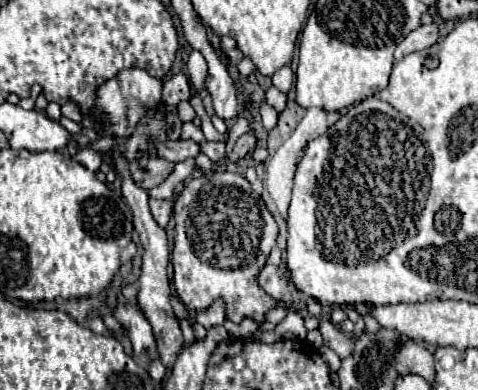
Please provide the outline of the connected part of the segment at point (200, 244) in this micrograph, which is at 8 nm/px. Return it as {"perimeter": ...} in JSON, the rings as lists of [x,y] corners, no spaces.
{"perimeter":[[[229,170],[193,178],[177,198],[173,218],[177,222],[171,258],[175,268],[173,286],[189,312],[209,310],[219,298],[225,304],[227,320],[241,324],[245,318],[251,318],[263,324],[277,300],[257,284],[257,274],[277,244],[279,226],[261,196],[251,190],[247,178]]]}

